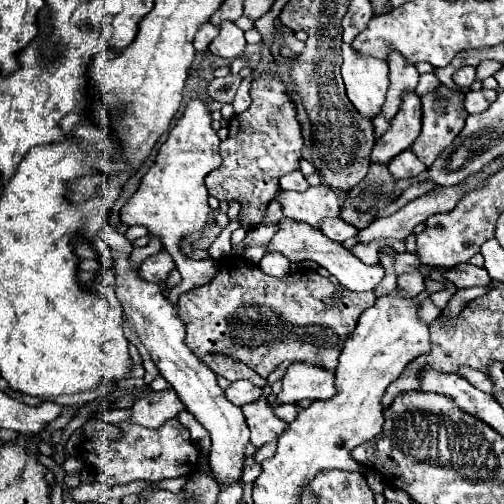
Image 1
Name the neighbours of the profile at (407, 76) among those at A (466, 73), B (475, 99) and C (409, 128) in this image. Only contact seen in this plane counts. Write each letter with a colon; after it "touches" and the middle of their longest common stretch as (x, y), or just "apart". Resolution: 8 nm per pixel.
A: apart
B: apart
C: touches (394, 114)

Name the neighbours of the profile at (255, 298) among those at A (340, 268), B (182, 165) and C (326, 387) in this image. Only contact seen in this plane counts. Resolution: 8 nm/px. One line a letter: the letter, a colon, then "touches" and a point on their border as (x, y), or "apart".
A: touches (357, 291)
B: touches (199, 285)
C: touches (312, 363)

